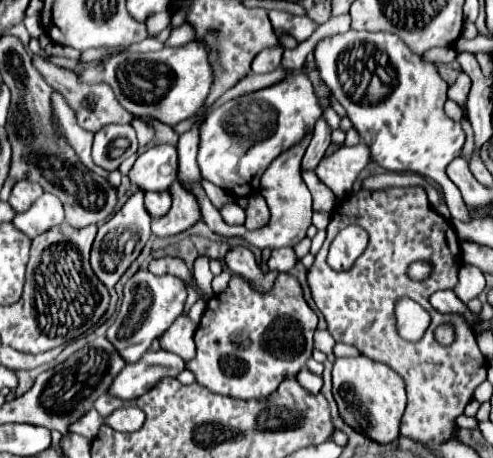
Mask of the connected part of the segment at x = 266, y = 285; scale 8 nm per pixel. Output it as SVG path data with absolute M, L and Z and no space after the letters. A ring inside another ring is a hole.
M234 246L226 252L226 258L224 258L226 266L238 274L238 276L244 276L246 280L254 282L254 288L258 290L270 290L270 284L272 280L276 278L278 272L268 272L268 274L262 274L260 266L256 264L256 258L254 254L246 248L246 246Z

